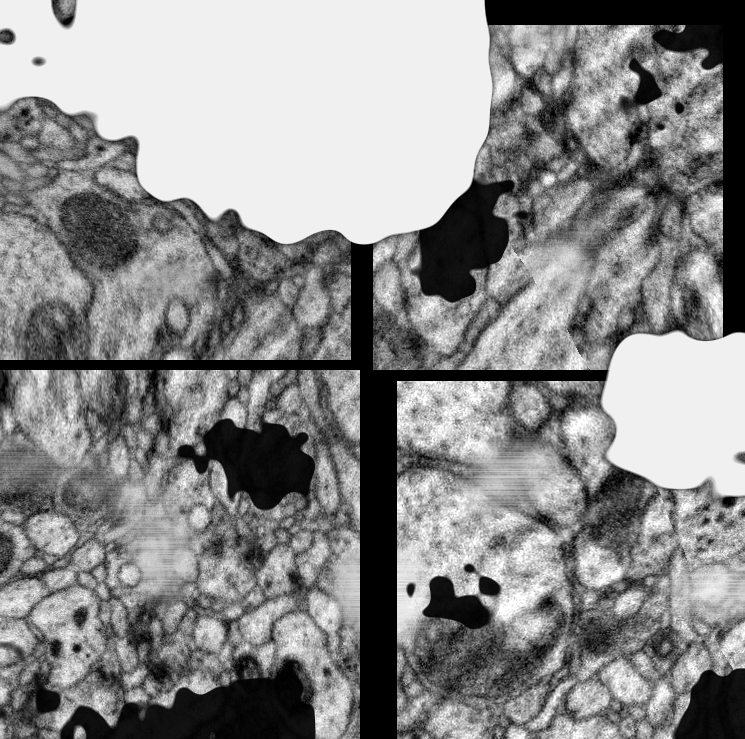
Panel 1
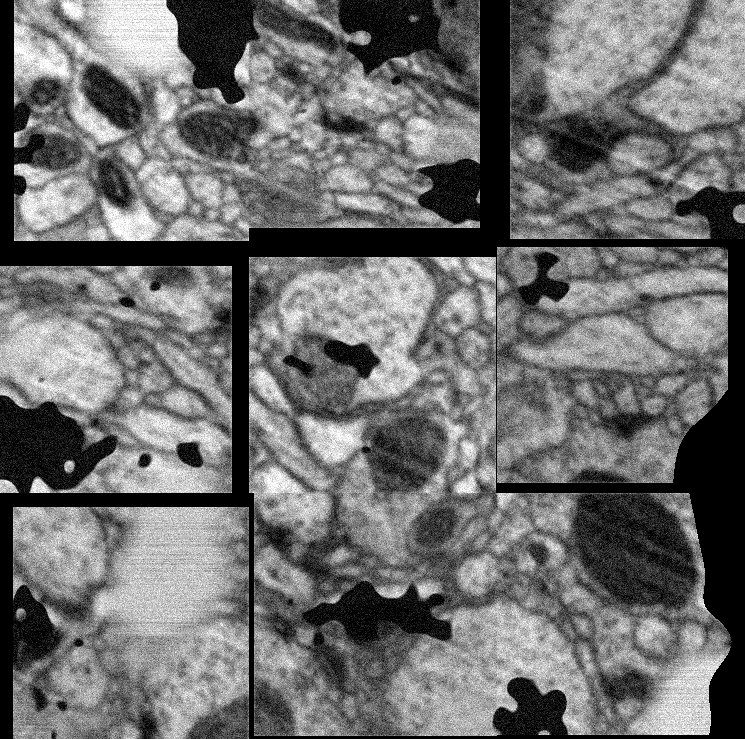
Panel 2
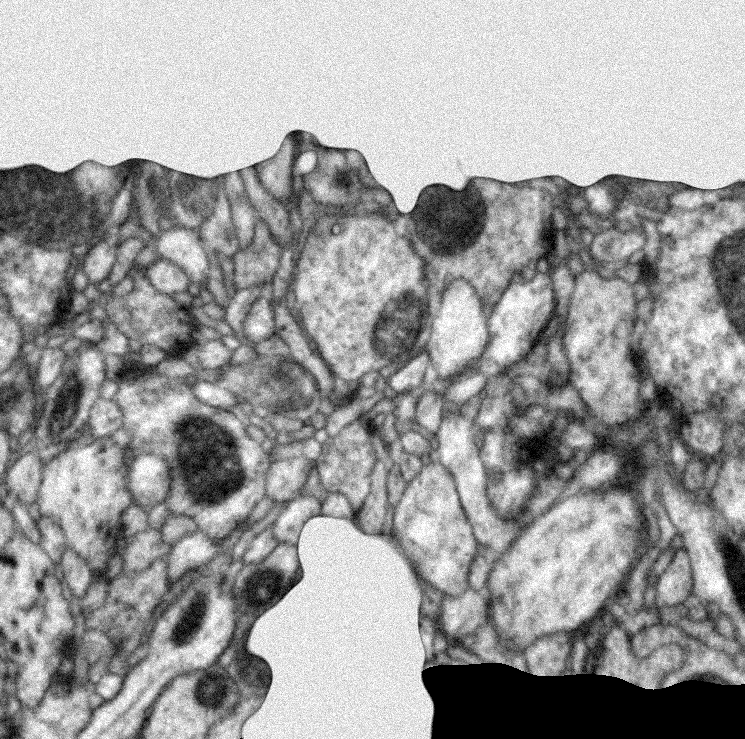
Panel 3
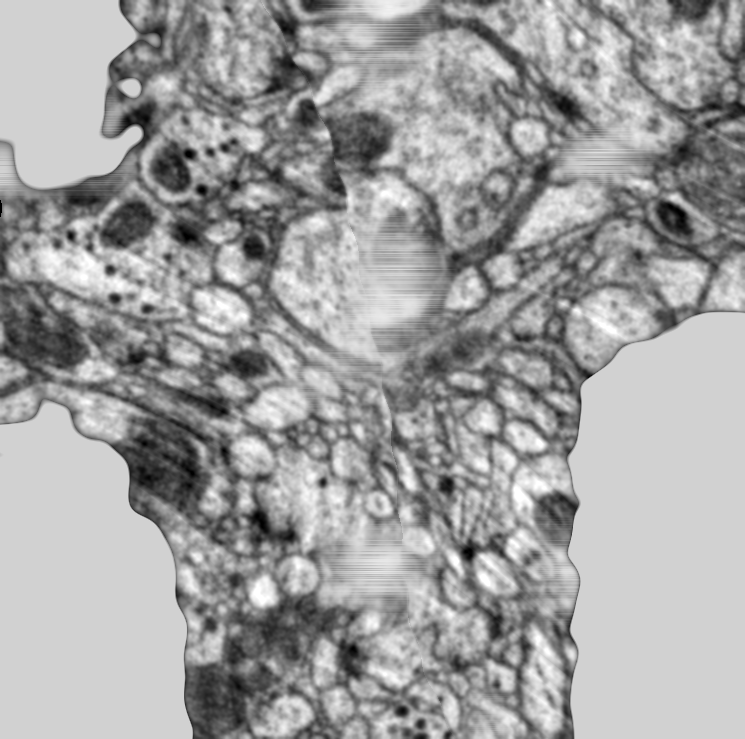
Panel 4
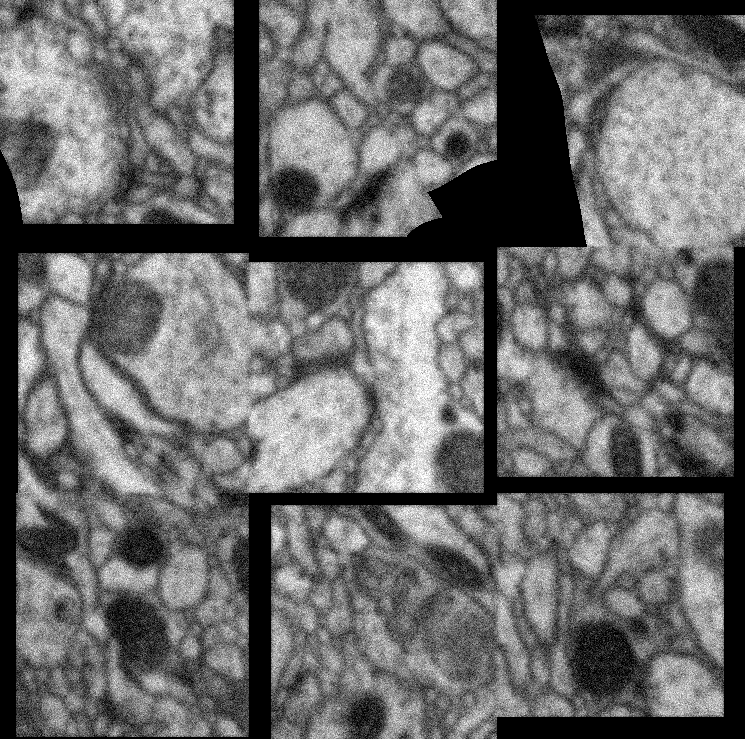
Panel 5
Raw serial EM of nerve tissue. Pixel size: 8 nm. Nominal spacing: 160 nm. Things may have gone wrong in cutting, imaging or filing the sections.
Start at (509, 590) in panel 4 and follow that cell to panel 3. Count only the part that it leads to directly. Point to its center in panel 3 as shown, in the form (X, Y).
(194, 551)

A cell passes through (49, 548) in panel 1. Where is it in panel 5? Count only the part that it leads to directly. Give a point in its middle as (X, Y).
(666, 312)

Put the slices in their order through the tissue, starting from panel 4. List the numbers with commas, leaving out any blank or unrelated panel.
4, 1, 3, 2, 5

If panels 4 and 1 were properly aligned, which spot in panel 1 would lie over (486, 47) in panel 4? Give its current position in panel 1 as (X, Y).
(213, 282)

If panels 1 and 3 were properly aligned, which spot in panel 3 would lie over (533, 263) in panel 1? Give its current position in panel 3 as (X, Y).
(542, 550)

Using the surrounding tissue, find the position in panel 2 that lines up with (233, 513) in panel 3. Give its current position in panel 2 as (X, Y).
(178, 137)

